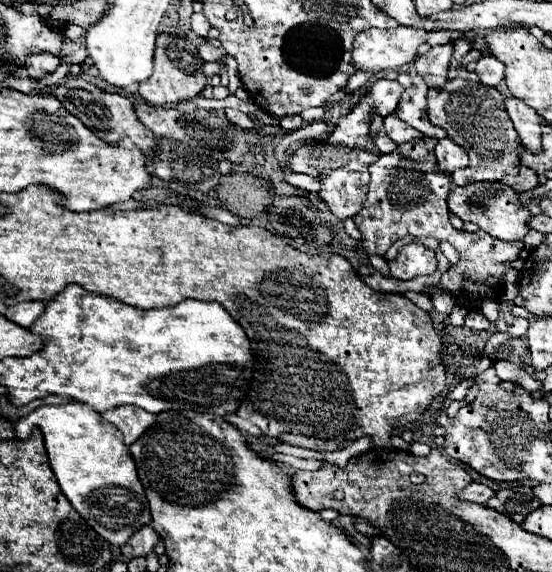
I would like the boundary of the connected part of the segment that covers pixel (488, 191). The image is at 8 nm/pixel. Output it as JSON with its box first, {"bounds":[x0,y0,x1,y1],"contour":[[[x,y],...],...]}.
{"bounds":[447,183,531,239],"contour":[[[473,183],[465,187],[453,187],[447,197],[447,205],[449,213],[457,215],[463,221],[479,225],[479,229],[487,231],[489,235],[497,235],[497,239],[523,239],[529,231],[527,219],[531,217],[531,211],[527,207],[521,207],[519,195],[503,183]]]}

